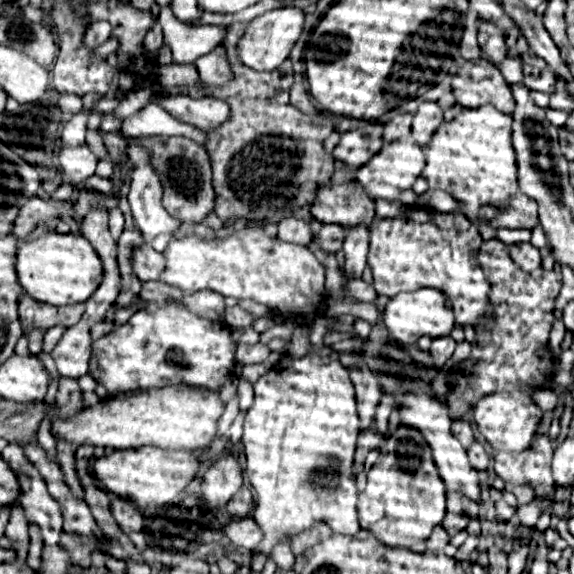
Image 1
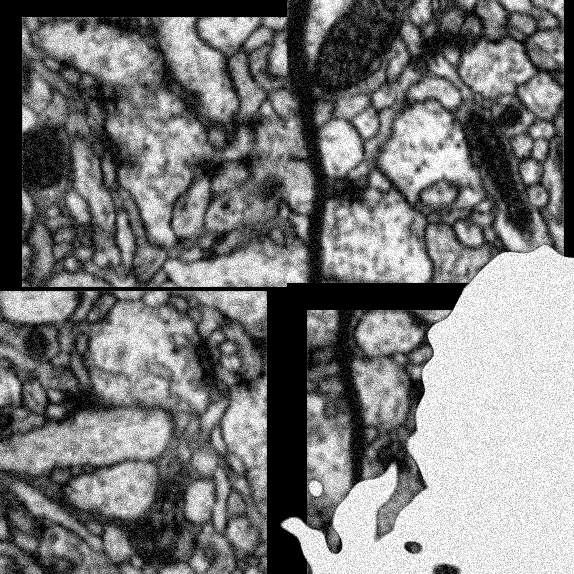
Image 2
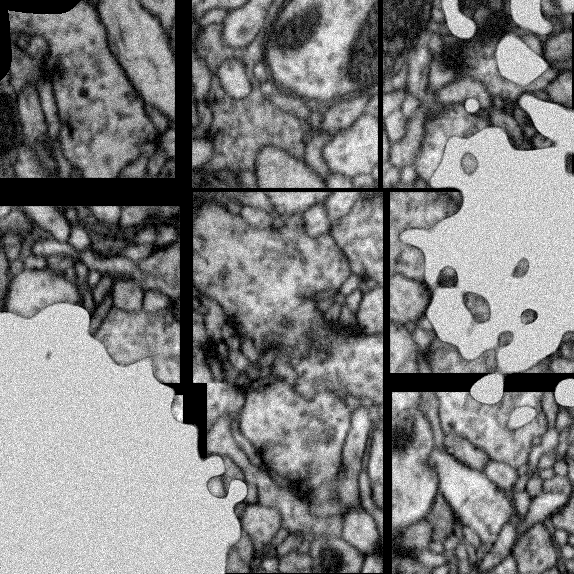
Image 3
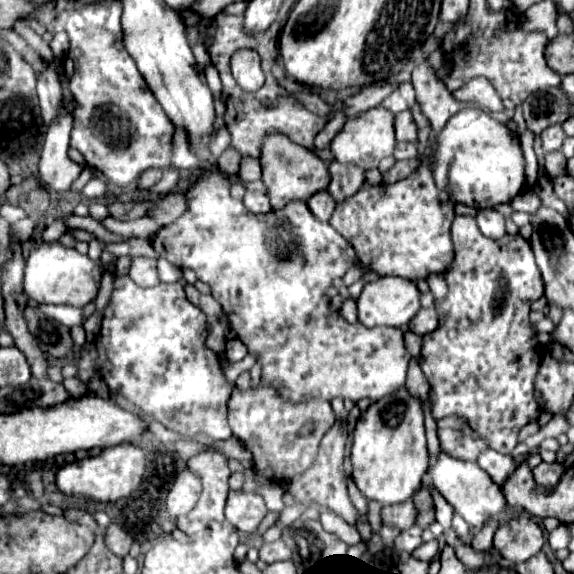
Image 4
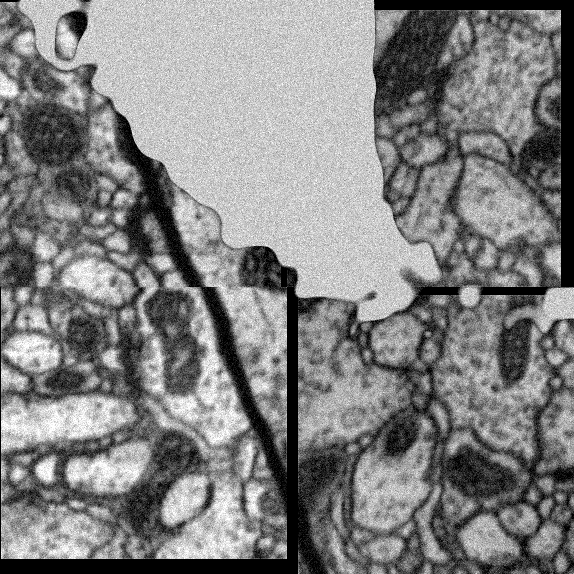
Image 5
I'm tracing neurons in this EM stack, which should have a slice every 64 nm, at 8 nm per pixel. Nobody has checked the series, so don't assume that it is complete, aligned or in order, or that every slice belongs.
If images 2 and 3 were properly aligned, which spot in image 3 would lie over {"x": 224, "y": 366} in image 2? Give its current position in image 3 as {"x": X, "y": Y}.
{"x": 231, "y": 362}

